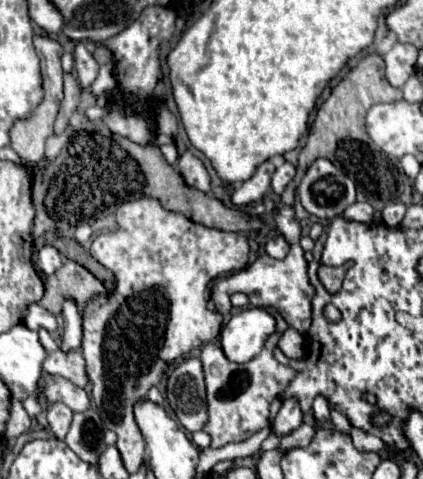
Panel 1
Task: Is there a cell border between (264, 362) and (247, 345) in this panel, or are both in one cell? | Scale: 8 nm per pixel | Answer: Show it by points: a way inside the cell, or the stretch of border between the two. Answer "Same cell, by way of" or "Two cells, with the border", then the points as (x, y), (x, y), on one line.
Two cells, with the border (217, 343), (221, 345), (224, 356), (230, 362), (245, 364), (260, 354), (264, 349), (266, 340), (276, 331)

